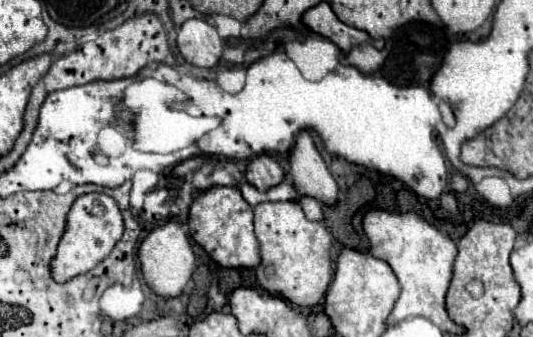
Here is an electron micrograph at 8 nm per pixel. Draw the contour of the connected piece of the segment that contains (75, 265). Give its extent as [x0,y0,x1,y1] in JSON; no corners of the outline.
[49,194,123,284]

